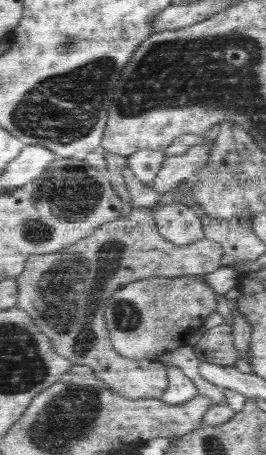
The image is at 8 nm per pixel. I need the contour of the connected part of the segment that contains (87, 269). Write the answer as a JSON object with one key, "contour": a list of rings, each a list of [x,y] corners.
{"contour":[[[172,193],[160,194],[152,206],[134,206],[128,216],[120,215],[97,228],[91,236],[84,237],[69,248],[59,252],[39,254],[27,261],[27,267],[16,277],[19,291],[17,308],[31,315],[33,322],[41,331],[48,335],[51,347],[69,362],[83,365],[93,370],[92,380],[103,382],[113,393],[132,400],[139,398],[159,398],[167,389],[167,367],[155,360],[131,360],[122,356],[111,346],[111,337],[105,326],[104,302],[113,297],[118,289],[134,281],[150,277],[181,277],[192,275],[207,275],[222,266],[223,248],[220,243],[209,238],[177,245],[161,237],[154,220],[154,209],[160,205],[175,204]]]}

